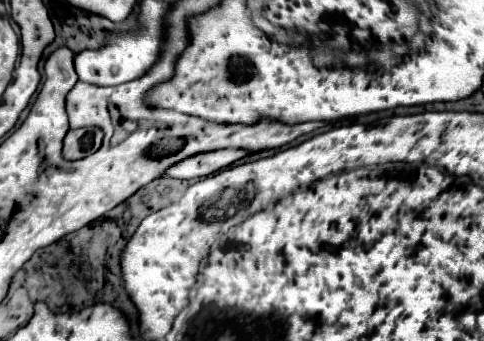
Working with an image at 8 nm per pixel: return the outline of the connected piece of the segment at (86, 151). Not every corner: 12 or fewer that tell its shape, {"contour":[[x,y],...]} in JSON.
{"contour":[[99,127],[69,129],[63,157],[83,159],[101,147]]}

